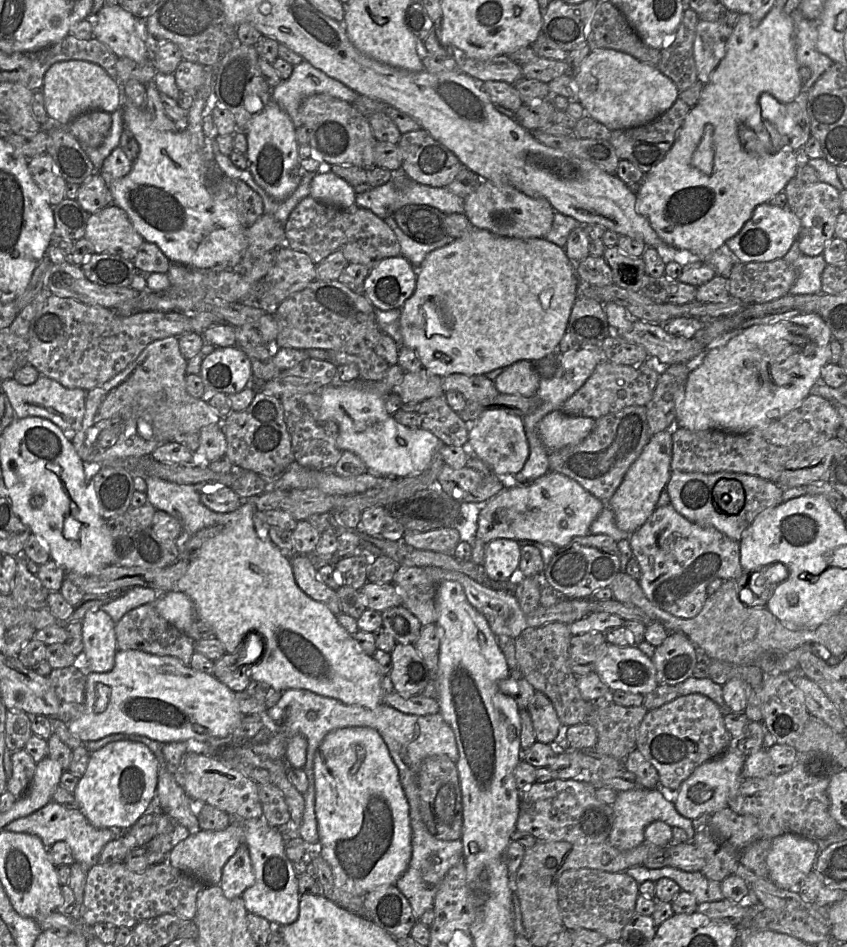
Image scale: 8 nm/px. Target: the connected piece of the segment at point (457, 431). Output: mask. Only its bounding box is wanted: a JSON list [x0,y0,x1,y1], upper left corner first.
[417,395,470,446]

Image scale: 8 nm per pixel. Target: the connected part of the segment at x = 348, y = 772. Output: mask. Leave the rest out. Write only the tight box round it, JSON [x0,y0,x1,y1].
[314,727,411,896]

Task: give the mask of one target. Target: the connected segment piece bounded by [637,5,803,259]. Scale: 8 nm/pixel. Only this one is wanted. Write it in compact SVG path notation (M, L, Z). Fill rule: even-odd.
M775 5L759 23L753 22L748 14L739 15L727 41L724 58L704 85L697 104L687 114L672 148L661 163L645 174L637 193L638 212L649 221L665 244L704 259L737 235L758 205L769 203L778 193L784 192L798 169L795 151L789 145L781 149L772 147L770 133L765 130L759 98L767 93L782 104L795 100L803 90L799 68L795 51L794 22L790 15L783 13ZM707 124L713 126L714 147L713 170L709 175L702 173L692 164L692 156ZM742 126L756 134L756 150L753 149L754 146L752 150L746 149Z

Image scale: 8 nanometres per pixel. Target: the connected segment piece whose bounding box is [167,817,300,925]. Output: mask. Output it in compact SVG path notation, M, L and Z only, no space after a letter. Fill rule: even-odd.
M264 817L245 819L241 824L230 824L222 831L200 830L180 841L167 856L168 863L175 869L188 873L207 886L218 885L225 863L238 848L245 844L255 874L255 882L247 888L241 898L248 913L253 913L274 925L288 925L299 916L298 877L293 863L285 853L285 839L279 829L271 827Z

